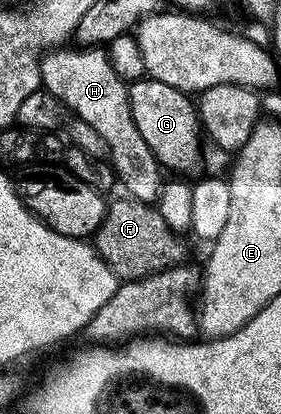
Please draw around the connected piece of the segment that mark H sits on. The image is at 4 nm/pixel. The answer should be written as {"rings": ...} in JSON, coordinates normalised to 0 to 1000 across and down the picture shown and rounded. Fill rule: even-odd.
{"rings":[[[185,118],[142,145],[142,196],[153,217],[189,227],[228,249],[267,285],[335,307],[352,329],[377,336],[381,382],[413,418],[423,449],[445,452],[473,481],[552,493],[569,478],[577,406],[537,367],[534,353],[505,336],[488,302],[466,283],[456,251],[456,213],[445,193],[427,193],[420,174],[399,164],[370,118]]]}

